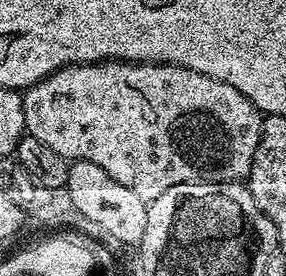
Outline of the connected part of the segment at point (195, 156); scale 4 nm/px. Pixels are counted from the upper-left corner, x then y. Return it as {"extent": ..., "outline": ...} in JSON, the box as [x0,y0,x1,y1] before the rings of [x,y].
{"extent":[23,60,262,203],"outline":[[[109,60],[99,64],[77,64],[75,66],[63,66],[56,73],[46,76],[41,82],[36,82],[23,91],[24,99],[24,128],[27,137],[39,140],[46,144],[58,156],[62,156],[69,163],[89,162],[98,164],[102,172],[114,176],[118,184],[130,188],[130,192],[149,203],[158,200],[166,188],[174,188],[174,184],[186,184],[187,182],[244,182],[247,179],[250,168],[254,164],[254,152],[258,152],[258,140],[260,139],[260,124],[262,121],[261,111],[256,109],[255,104],[238,92],[230,84],[222,80],[214,80],[205,74],[194,72],[190,68],[170,66],[167,64],[137,64],[135,62],[117,62]]]}

